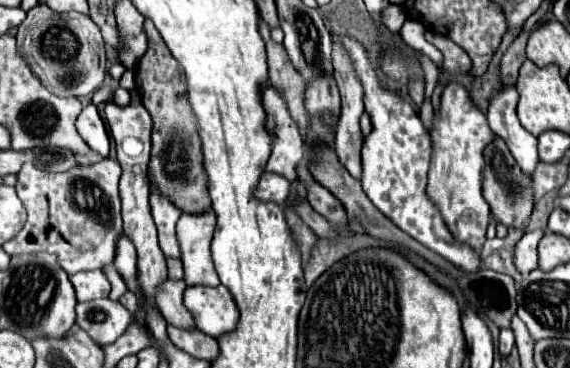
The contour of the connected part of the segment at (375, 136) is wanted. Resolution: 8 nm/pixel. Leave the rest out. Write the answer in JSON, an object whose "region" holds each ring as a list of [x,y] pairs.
{"region":[[[337,35],[337,43],[353,61],[353,67],[359,75],[365,93],[365,111],[369,113],[373,123],[373,131],[365,137],[361,151],[363,191],[383,215],[387,215],[401,231],[411,235],[415,241],[439,253],[441,257],[447,257],[453,265],[459,265],[459,269],[463,271],[477,271],[481,267],[479,255],[475,255],[475,251],[467,251],[463,243],[455,243],[455,239],[451,239],[451,233],[447,231],[447,227],[443,227],[443,219],[439,219],[439,211],[431,207],[425,195],[433,141],[431,135],[425,131],[421,119],[417,117],[413,105],[379,81],[377,67],[371,63],[367,49],[361,41],[347,35]]]}

